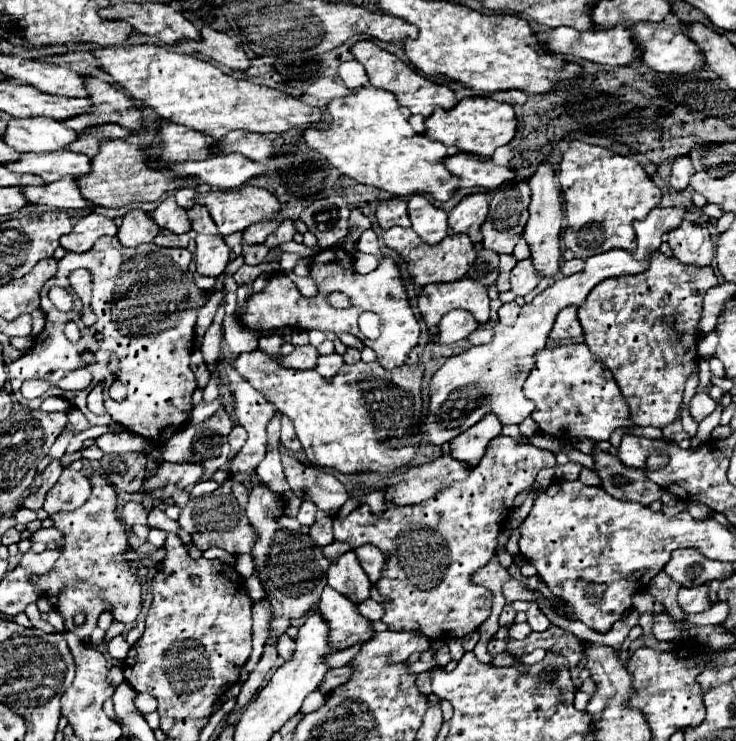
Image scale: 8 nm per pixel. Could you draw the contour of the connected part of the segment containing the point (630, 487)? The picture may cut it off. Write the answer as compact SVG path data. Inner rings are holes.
M596 448L592 454L596 462L596 474L602 478L602 488L620 500L632 500L648 506L654 500L660 500L662 488L646 478L644 470L630 470L618 462L616 456Z

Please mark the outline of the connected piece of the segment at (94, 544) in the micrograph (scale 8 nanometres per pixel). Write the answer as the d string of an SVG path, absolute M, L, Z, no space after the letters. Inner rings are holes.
M92 472L90 482L92 482L92 494L84 502L84 506L80 506L78 510L72 510L72 512L52 514L52 520L56 522L56 528L64 532L64 548L62 548L60 558L56 560L56 564L50 568L48 574L34 576L34 584L38 586L40 596L44 596L54 606L54 610L58 610L62 614L66 630L74 632L78 638L86 638L86 636L92 634L92 630L96 628L98 616L106 608L110 608L114 618L118 622L122 622L122 624L134 622L136 616L140 614L140 608L142 608L142 584L140 584L140 576L136 572L130 572L128 560L124 560L124 552L130 550L130 544L128 544L126 528L124 528L124 524L120 520L120 514L118 514L116 492L114 492L114 488L110 484L106 484L106 480L98 472ZM82 610L88 612L86 624L84 626L74 626L72 618L74 618L76 612L82 612Z

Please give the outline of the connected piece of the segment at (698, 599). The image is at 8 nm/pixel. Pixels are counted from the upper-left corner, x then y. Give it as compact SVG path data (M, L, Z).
M708 584L681 587L677 595L678 606L684 612L704 612L704 610L708 610L712 606L706 592L708 592Z

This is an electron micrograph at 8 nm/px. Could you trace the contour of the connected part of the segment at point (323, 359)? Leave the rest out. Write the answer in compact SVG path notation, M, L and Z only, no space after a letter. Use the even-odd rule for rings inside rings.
M334 352L334 354L330 354L330 356L318 356L314 370L316 370L318 374L322 374L324 378L330 378L330 376L334 376L334 374L340 370L342 364L344 364L342 356Z

